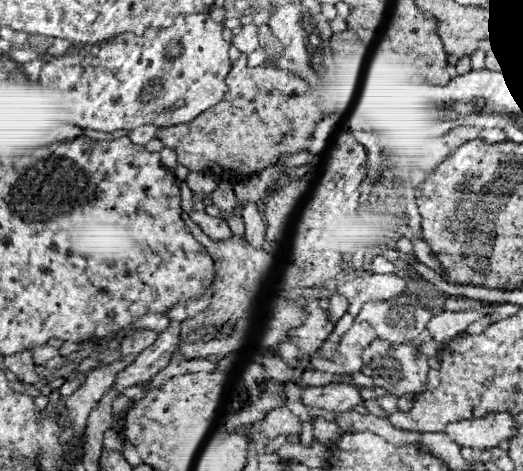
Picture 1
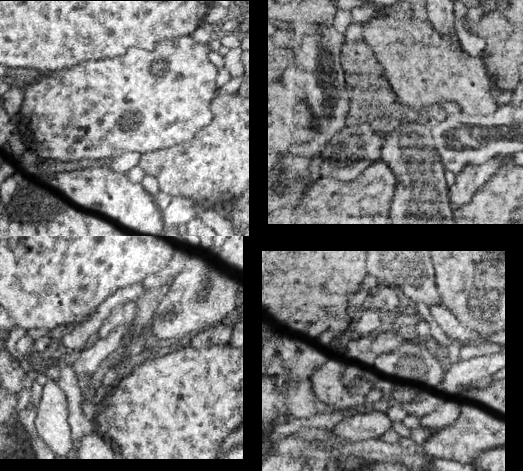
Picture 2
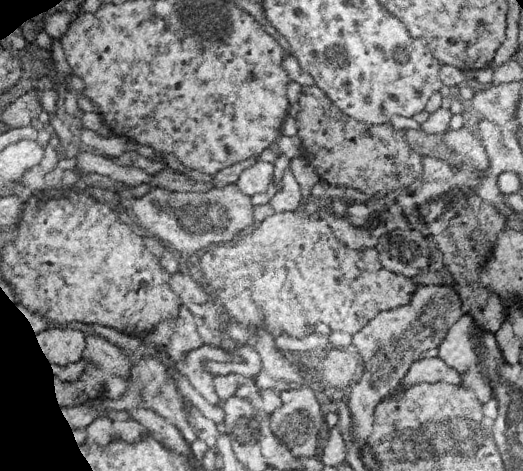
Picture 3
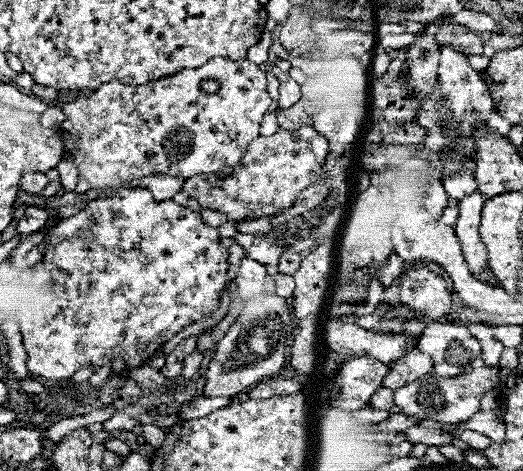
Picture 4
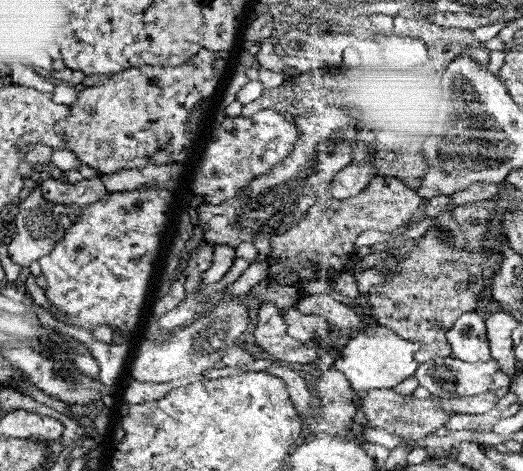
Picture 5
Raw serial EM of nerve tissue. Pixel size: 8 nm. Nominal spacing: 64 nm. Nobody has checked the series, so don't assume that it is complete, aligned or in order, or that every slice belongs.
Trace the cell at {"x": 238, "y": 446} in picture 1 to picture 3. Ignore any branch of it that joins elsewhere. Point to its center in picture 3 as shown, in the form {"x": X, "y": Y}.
{"x": 61, "y": 347}

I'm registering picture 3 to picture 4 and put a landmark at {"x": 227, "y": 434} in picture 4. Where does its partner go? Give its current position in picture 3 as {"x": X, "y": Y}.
{"x": 102, "y": 236}

